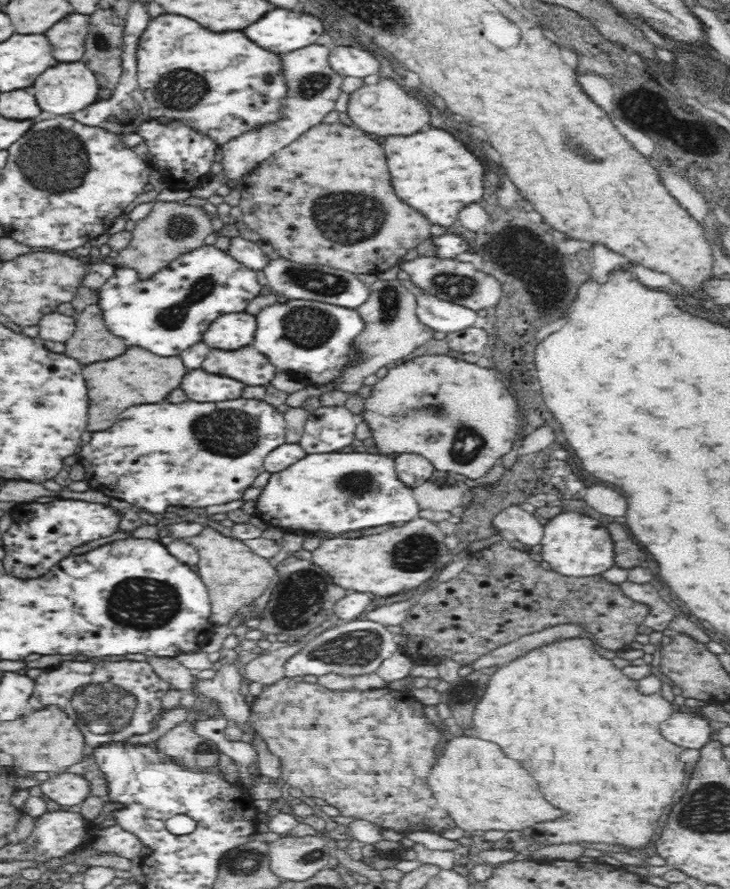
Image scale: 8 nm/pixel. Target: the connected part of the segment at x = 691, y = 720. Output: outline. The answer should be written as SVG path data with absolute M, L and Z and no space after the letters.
M674 712L659 726L662 736L672 744L686 748L701 749L711 737L712 728L706 717Z

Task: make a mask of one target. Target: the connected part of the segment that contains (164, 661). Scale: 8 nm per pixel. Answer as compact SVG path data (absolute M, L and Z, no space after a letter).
M175 657L148 658L156 675L170 684L172 690L190 690L194 687L194 673Z

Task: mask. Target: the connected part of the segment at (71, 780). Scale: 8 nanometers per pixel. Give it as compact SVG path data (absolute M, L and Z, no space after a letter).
M58 773L40 785L42 794L60 806L76 806L87 798L88 782L80 774Z

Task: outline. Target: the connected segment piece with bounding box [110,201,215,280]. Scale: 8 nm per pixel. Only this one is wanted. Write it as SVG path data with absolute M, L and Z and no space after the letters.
M154 202L151 211L144 218L136 221L134 229L131 230L128 246L118 251L118 256L110 261L115 268L130 268L137 273L137 278L148 280L181 254L206 246L204 242L206 236L214 232L212 218L200 206L182 204L182 202Z

